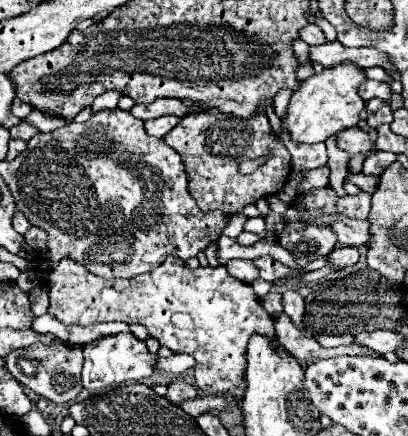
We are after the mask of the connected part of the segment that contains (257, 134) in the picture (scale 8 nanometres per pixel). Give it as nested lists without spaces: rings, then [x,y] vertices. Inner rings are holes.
[[[196,112],[180,118],[176,128],[172,128],[164,142],[172,146],[186,166],[188,190],[196,200],[198,208],[220,210],[226,214],[238,214],[244,206],[254,204],[258,198],[278,194],[290,174],[290,152],[282,144],[282,140],[272,132],[272,126],[266,114],[258,114],[256,118],[244,120],[234,114],[224,112]],[[268,158],[254,174],[242,174],[240,162]]]

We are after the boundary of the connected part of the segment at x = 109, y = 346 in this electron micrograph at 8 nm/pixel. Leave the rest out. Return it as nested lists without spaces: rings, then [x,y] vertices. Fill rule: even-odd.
[[[114,334],[114,336],[102,336],[90,344],[84,346],[84,370],[82,370],[82,386],[86,390],[98,390],[106,388],[110,384],[122,384],[122,382],[136,382],[140,378],[146,378],[152,374],[156,356],[148,352],[146,344],[138,340],[134,334]]]

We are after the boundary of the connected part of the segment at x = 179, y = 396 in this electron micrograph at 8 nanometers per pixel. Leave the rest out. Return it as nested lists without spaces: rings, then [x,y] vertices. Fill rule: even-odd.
[[[178,380],[174,384],[170,384],[168,388],[168,400],[174,402],[174,404],[180,404],[180,402],[186,402],[186,400],[192,400],[198,396],[198,388],[194,388],[192,384],[184,382],[184,380]]]

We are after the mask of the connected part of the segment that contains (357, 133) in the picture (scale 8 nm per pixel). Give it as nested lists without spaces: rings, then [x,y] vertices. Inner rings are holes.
[[[352,126],[352,128],[346,128],[346,130],[340,130],[338,134],[334,134],[336,138],[336,144],[338,148],[346,150],[350,156],[354,154],[360,154],[360,152],[370,152],[372,150],[372,140],[368,136],[368,132],[364,132],[362,128],[358,126]]]

